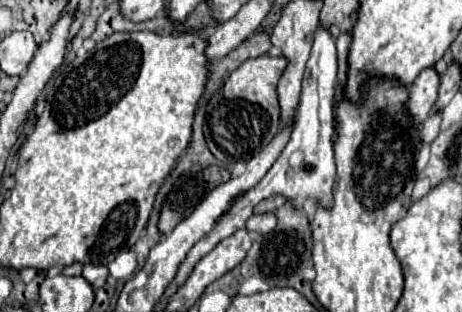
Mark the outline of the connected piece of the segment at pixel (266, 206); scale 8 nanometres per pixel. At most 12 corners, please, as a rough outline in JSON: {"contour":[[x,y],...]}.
{"contour":[[285,196],[261,200],[255,212],[275,212],[287,202]]}

